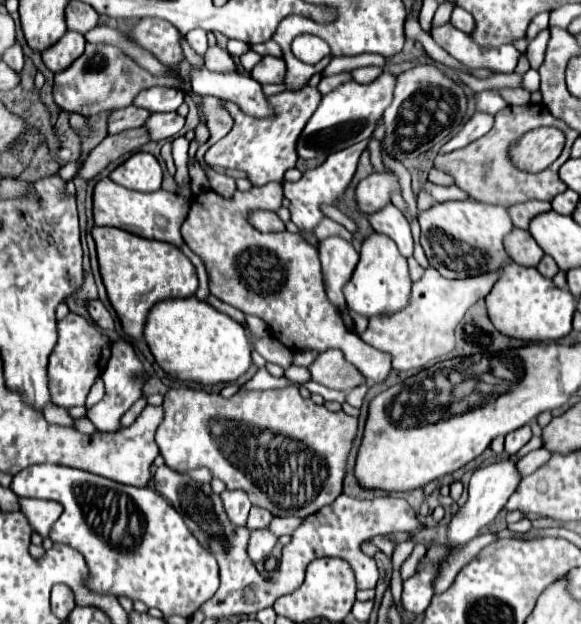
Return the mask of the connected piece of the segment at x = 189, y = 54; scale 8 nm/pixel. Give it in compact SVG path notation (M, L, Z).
M182 35L181 37L181 47L182 47L185 59L191 66L203 66L204 65L204 58L197 55L194 52L194 50L191 49L184 35Z

